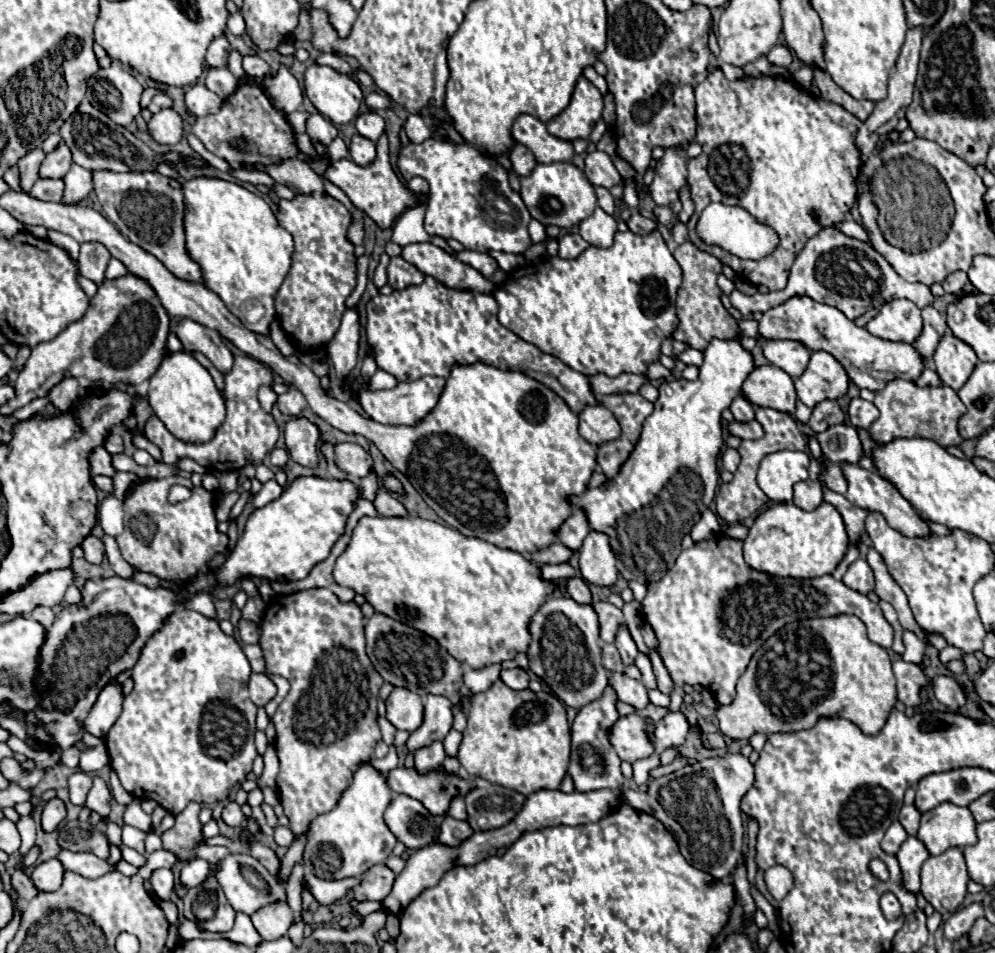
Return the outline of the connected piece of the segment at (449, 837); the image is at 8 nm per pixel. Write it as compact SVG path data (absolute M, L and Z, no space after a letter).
M446 816L442 826L440 826L438 842L444 846L458 848L466 838L472 836L473 832L468 822L460 822L460 820L454 820L452 816Z

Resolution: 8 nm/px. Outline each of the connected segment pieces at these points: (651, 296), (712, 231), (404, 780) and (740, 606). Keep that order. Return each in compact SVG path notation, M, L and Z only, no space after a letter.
M658 230L646 236L618 232L610 248L590 246L574 260L562 260L560 256L546 258L540 264L528 264L510 272L508 278L512 280L506 280L492 294L498 302L500 324L586 376L598 372L608 376L624 372L644 374L648 364L658 360L662 338L672 336L678 324L674 304L682 270Z
M710 204L710 206L706 206L706 210L702 212L700 222L698 222L698 234L706 244L716 244L744 260L760 260L760 258L768 256L770 252L774 252L778 238L776 236L760 238L760 232L772 232L772 228L768 228L768 224L760 224L750 212L744 212L744 208L740 208L740 206Z
M398 766L388 772L388 784L394 792L420 800L432 816L446 816L450 802L456 796L464 798L472 788L476 788L476 778L450 774L444 766L424 774L416 772L416 768Z
M724 534L700 540L692 548L682 550L662 580L648 584L642 614L656 632L658 652L674 684L698 684L710 690L722 706L734 700L734 686L744 674L752 654L788 622L854 614L866 624L868 638L874 644L888 650L894 638L894 630L882 616L880 606L864 594L832 576L798 580L778 578L766 572L760 574L744 562L742 540Z

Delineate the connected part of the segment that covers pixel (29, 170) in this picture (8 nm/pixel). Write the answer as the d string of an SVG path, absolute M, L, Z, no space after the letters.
M36 148L36 150L28 152L26 156L22 156L18 160L16 166L20 170L20 188L22 188L22 192L30 192L32 190L34 182L38 180L38 170L40 170L40 164L42 164L44 156L46 154L40 148Z

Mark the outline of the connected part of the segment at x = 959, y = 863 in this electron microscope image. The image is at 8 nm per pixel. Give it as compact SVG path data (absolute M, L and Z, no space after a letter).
M948 848L940 856L930 856L924 862L920 892L940 914L952 914L966 896L968 880L962 850Z

